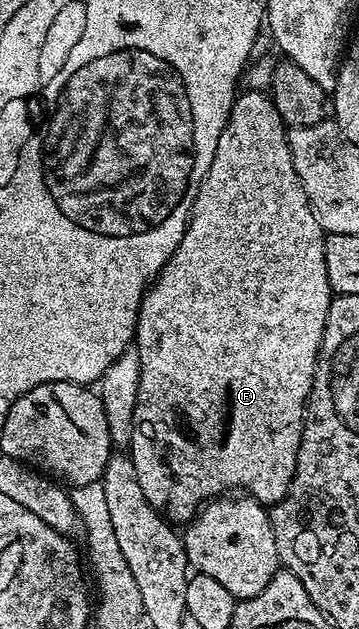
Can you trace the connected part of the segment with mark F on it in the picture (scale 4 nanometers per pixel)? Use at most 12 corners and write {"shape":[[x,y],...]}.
{"shape":[[244,89],[135,325],[172,524],[289,492],[333,291]]}

